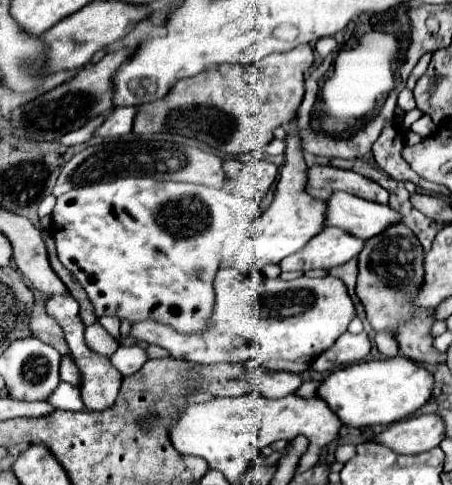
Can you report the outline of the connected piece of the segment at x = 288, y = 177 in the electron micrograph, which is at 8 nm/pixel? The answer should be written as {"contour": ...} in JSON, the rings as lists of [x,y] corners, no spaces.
{"contour":[[[292,117],[288,121],[284,157],[286,157],[286,165],[282,167],[282,177],[276,185],[274,199],[272,199],[270,207],[262,213],[262,217],[256,221],[256,231],[252,235],[256,253],[264,253],[264,261],[268,261],[268,263],[280,263],[282,257],[294,255],[300,249],[304,249],[306,243],[324,229],[324,221],[326,221],[326,201],[308,195],[304,189],[306,181],[308,181],[308,173],[306,173],[308,167],[302,157],[302,139],[298,135],[298,117]]]}

